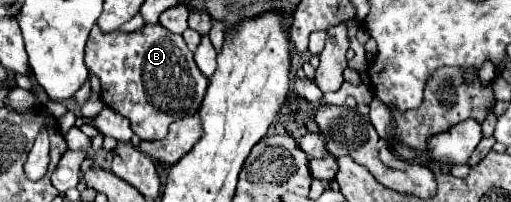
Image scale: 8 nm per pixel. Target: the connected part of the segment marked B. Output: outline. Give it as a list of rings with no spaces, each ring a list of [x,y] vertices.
[[[145,24],[135,32],[101,32],[97,26],[91,30],[89,42],[85,46],[85,66],[91,74],[101,80],[101,100],[111,110],[123,114],[131,120],[131,130],[143,140],[163,140],[169,132],[169,124],[191,116],[199,110],[207,90],[207,78],[199,72],[193,52],[187,48],[181,34],[173,34],[163,24]]]

